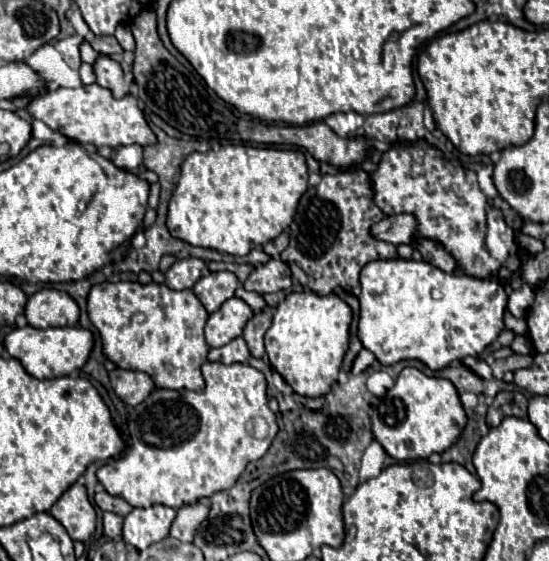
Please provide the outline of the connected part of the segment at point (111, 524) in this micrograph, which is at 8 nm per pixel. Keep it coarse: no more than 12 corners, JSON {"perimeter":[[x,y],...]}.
{"perimeter":[[103,513],[103,533],[109,538],[121,536],[123,518]]}

